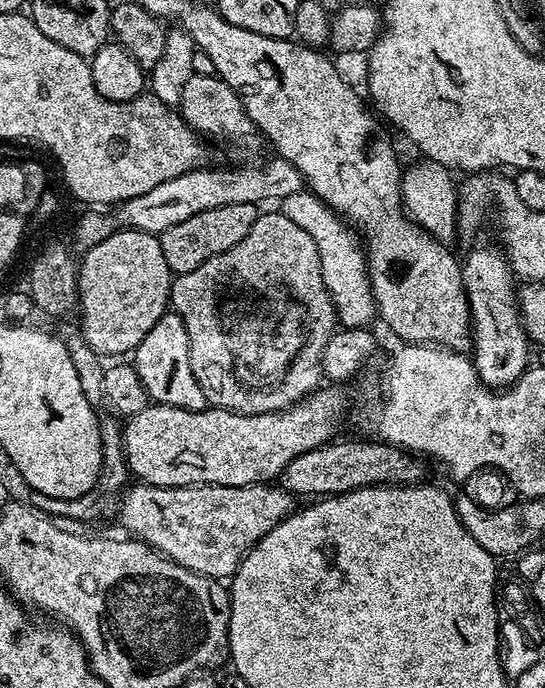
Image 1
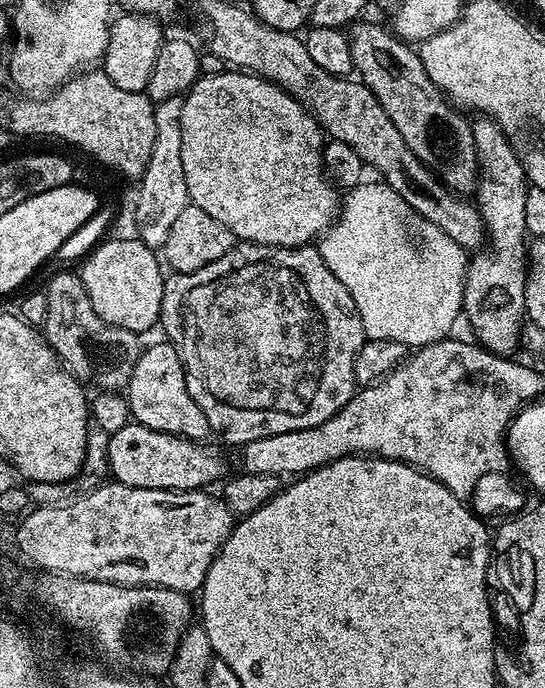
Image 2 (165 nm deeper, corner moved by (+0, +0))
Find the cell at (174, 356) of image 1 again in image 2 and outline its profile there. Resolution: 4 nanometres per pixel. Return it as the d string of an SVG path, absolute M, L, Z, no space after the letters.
M163 343L152 344L149 348L147 345L134 366L134 374L130 374L126 395L132 411L132 420L152 430L184 436L187 440L207 441L210 436L208 419L206 414L202 414L198 402L190 398L184 364L178 358L173 344Z

